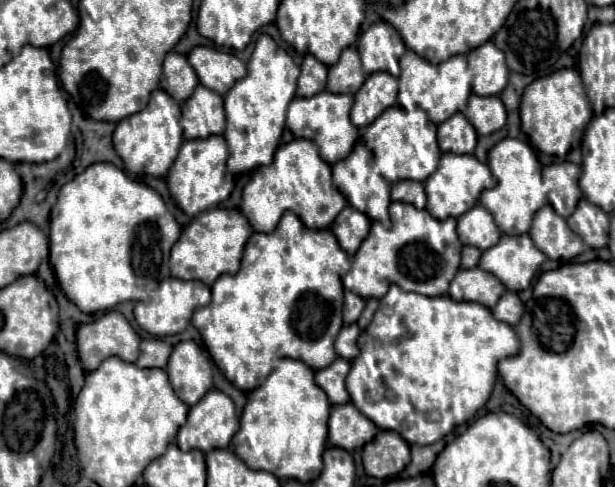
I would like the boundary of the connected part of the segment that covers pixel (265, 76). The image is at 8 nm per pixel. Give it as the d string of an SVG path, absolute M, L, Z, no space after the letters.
M260 34L248 62L248 74L242 80L238 80L232 86L232 90L224 96L226 110L224 138L230 150L228 170L232 174L250 172L258 166L270 164L284 130L286 108L290 100L296 96L298 72L300 68L294 64L290 54L284 48L280 48L272 40L272 36Z

